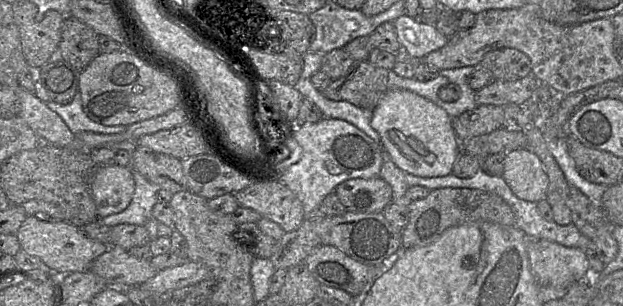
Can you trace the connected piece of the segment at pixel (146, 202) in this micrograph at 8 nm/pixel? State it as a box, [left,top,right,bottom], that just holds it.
[99,170,161,227]

